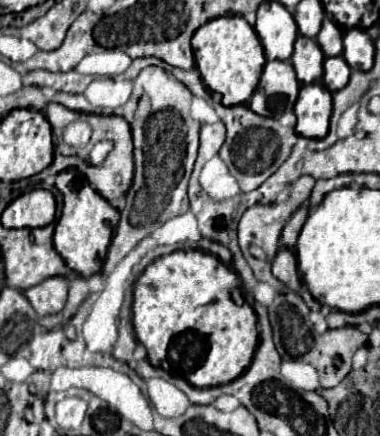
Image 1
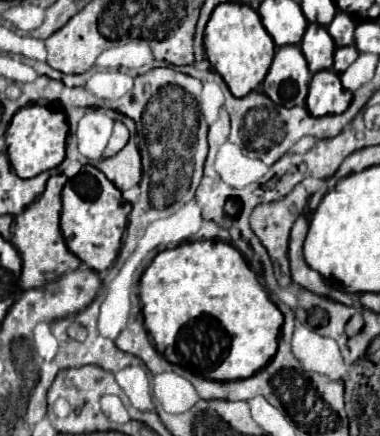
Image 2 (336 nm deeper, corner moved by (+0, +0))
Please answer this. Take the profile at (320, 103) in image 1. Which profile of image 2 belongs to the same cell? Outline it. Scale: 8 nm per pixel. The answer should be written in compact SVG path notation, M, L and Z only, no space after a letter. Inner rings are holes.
M334 70L316 72L310 82L310 92L306 98L306 106L312 116L326 114L342 114L352 100L352 92L344 90L340 84L340 76Z

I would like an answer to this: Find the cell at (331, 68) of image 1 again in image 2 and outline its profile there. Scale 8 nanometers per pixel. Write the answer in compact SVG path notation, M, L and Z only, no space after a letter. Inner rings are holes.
M354 44L346 46L346 48L338 48L334 54L334 72L342 74L356 58L358 58L358 48L354 48Z

